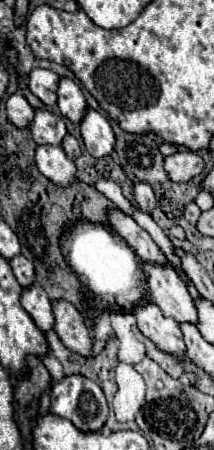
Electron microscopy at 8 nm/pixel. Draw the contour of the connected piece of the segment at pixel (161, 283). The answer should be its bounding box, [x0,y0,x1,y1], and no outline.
[145,265,197,323]

